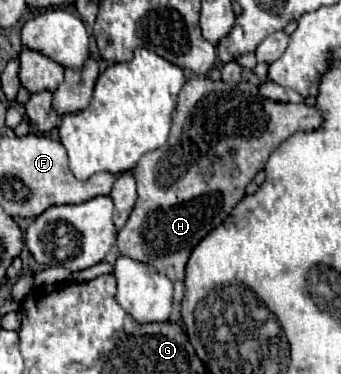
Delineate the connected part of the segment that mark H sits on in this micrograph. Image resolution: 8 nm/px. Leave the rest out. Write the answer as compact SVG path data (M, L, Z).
M208 76L190 78L178 96L168 142L162 148L144 154L132 170L138 184L138 202L126 226L118 232L120 254L152 264L170 280L184 280L186 262L194 246L230 216L234 206L246 196L246 186L260 170L264 170L270 154L292 134L318 130L322 128L322 122L324 118L314 106L272 102L250 82L228 84L222 80L212 82Z

